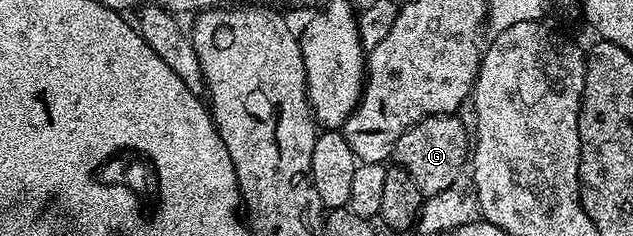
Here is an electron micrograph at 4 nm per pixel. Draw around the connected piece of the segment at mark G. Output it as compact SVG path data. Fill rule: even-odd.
M455 114L431 115L398 137L394 159L410 177L414 177L414 185L418 185L425 197L437 195L442 189L450 189L450 185L465 174L470 163L470 132Z

